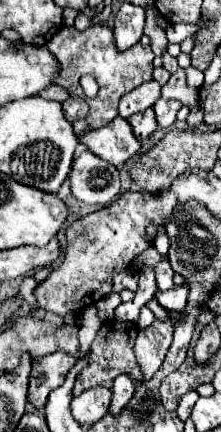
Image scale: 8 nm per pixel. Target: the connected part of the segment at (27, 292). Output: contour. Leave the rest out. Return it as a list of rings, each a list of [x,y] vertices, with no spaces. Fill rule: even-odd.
[[[33,276],[27,277],[20,286],[20,294],[26,300],[26,304],[30,306],[30,314],[34,314],[36,310],[38,310],[38,302],[36,302],[36,298],[33,295],[33,291],[37,283]]]

